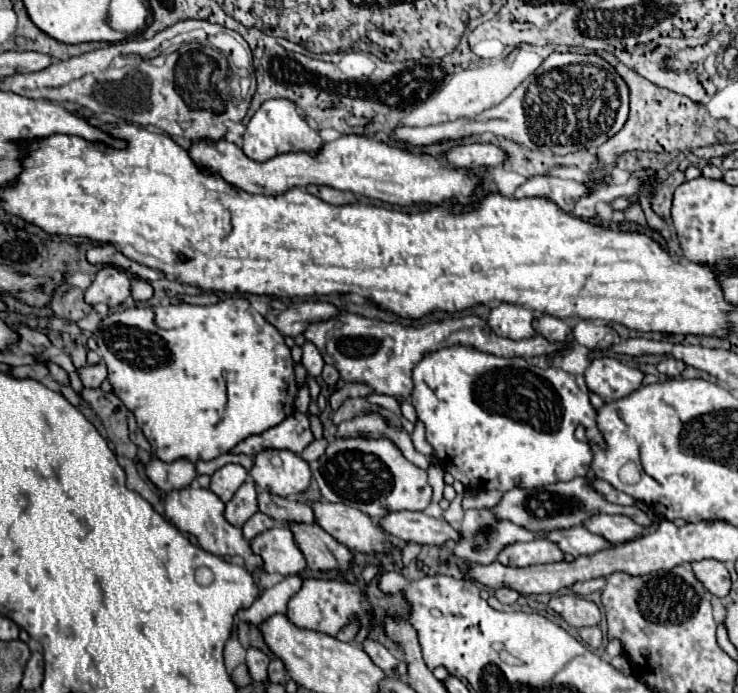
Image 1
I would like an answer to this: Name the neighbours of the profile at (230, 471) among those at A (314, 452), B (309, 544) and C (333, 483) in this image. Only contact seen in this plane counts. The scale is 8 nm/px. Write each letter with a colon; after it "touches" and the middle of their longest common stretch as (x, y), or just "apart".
A: apart
B: apart
C: apart

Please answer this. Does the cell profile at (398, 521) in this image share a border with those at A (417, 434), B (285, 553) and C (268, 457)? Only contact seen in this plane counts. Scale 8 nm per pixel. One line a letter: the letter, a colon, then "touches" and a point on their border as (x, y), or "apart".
A: apart
B: apart
C: apart

